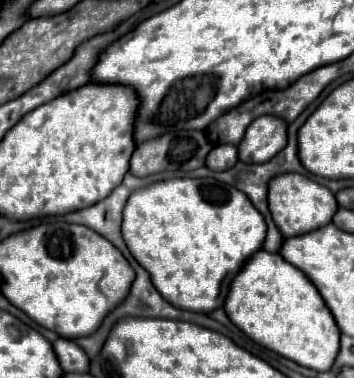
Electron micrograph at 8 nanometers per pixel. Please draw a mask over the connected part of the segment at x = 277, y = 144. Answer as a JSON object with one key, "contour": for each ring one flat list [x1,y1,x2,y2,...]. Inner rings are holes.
{"contour":[[264,115,254,119,246,129,238,145,238,159,242,163,268,163,282,147,286,147,286,123,278,117]]}

